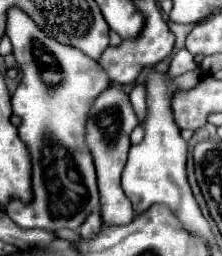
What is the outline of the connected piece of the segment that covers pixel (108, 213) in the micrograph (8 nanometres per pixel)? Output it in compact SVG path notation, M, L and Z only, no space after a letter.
M107 88L93 104L89 122L87 122L87 146L93 154L97 178L99 178L99 192L101 192L101 210L103 210L103 224L129 224L135 212L131 200L125 196L121 188L121 172L127 164L127 152L131 148L129 136L133 128L139 126L139 118L133 112L129 96L119 88Z

